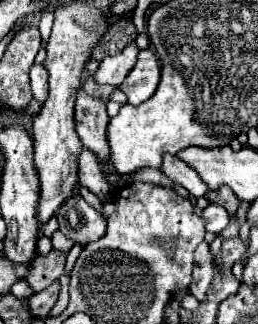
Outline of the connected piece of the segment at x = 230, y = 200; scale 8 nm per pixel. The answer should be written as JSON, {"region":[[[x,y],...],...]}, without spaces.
{"region":[[[222,187],[222,189],[218,189],[218,191],[208,191],[208,193],[206,193],[206,199],[208,199],[210,203],[222,205],[230,215],[234,215],[236,209],[238,209],[238,205],[240,205],[238,197],[234,197],[234,193],[232,193],[230,189],[226,189],[226,187]]]}

